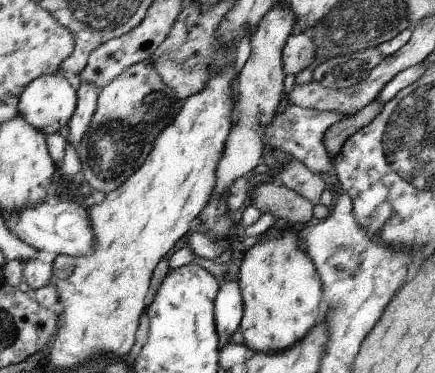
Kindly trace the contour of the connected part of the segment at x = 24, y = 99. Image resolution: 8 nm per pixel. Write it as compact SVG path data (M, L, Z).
M60 71L45 74L33 80L19 96L17 111L35 129L42 130L46 135L60 132L62 127L71 122L78 108L78 88L73 81L66 80Z

